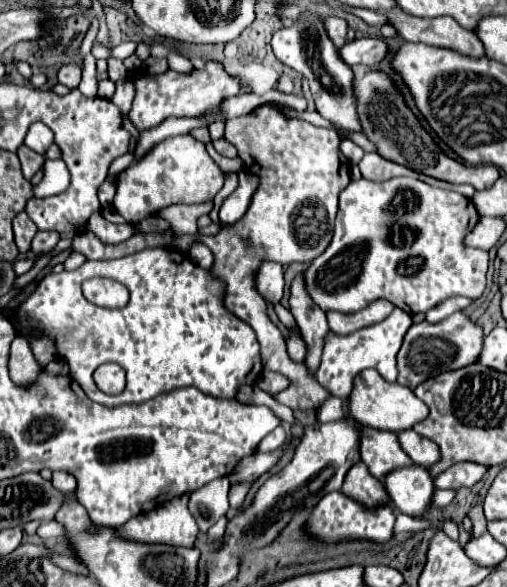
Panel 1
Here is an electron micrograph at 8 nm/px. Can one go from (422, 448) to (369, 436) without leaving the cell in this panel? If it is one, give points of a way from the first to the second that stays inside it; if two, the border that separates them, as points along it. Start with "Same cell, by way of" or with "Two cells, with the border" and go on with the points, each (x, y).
Two cells, with the border (397, 433), (399, 442), (401, 443), (401, 448), (407, 453), (407, 456), (409, 456), (409, 458), (413, 460), (414, 465)

